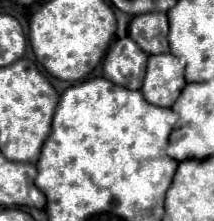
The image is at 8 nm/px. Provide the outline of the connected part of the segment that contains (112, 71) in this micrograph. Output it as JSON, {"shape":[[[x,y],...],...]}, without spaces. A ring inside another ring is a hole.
{"shape":[[[131,38],[117,39],[103,60],[103,76],[129,90],[139,90],[145,78],[147,58]]]}

